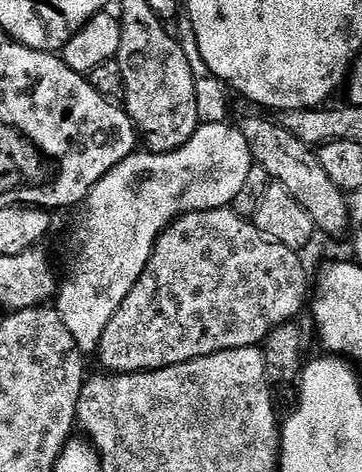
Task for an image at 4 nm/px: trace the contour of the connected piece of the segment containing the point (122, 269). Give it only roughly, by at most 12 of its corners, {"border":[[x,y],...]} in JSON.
{"border":[[202,123],[91,190],[55,298],[84,355],[193,209],[230,207],[255,165]]}

